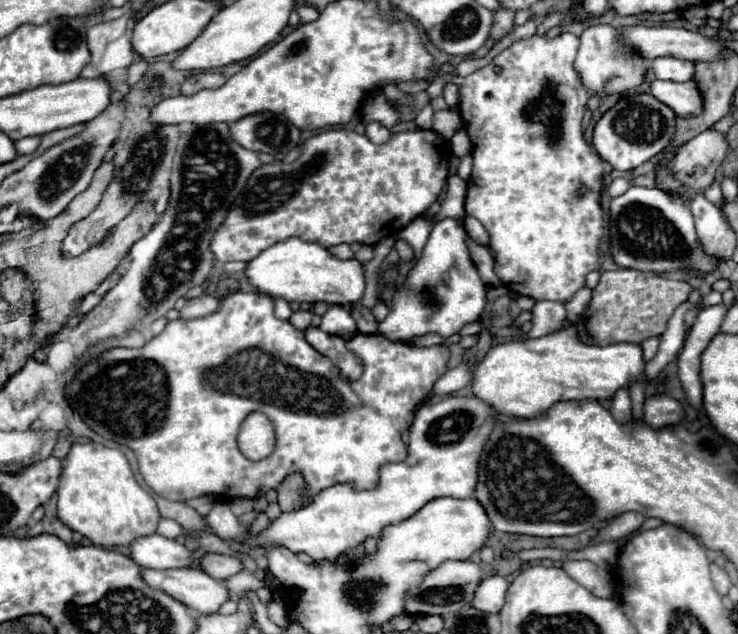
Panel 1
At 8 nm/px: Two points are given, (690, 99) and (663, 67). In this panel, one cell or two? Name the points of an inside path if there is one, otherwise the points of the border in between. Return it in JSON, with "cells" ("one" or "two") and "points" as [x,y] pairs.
{"cells":"two","points":[[657,79],[679,83],[689,82],[690,80],[693,80]]}

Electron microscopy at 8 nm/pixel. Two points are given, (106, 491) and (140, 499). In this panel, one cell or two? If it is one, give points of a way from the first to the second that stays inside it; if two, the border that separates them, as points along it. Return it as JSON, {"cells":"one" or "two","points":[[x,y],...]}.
{"cells":"one","points":[[128,500]]}

